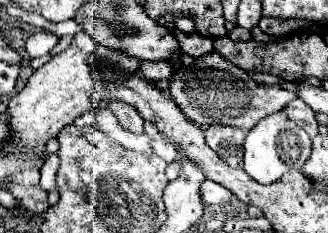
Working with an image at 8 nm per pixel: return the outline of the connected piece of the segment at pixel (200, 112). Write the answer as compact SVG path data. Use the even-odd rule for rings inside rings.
M208 52L206 56L196 58L192 66L176 68L170 78L170 96L184 112L184 116L198 124L202 130L206 130L212 124L250 130L264 116L284 110L296 98L294 92L284 90L282 86L256 84L244 70L228 62L218 52Z

